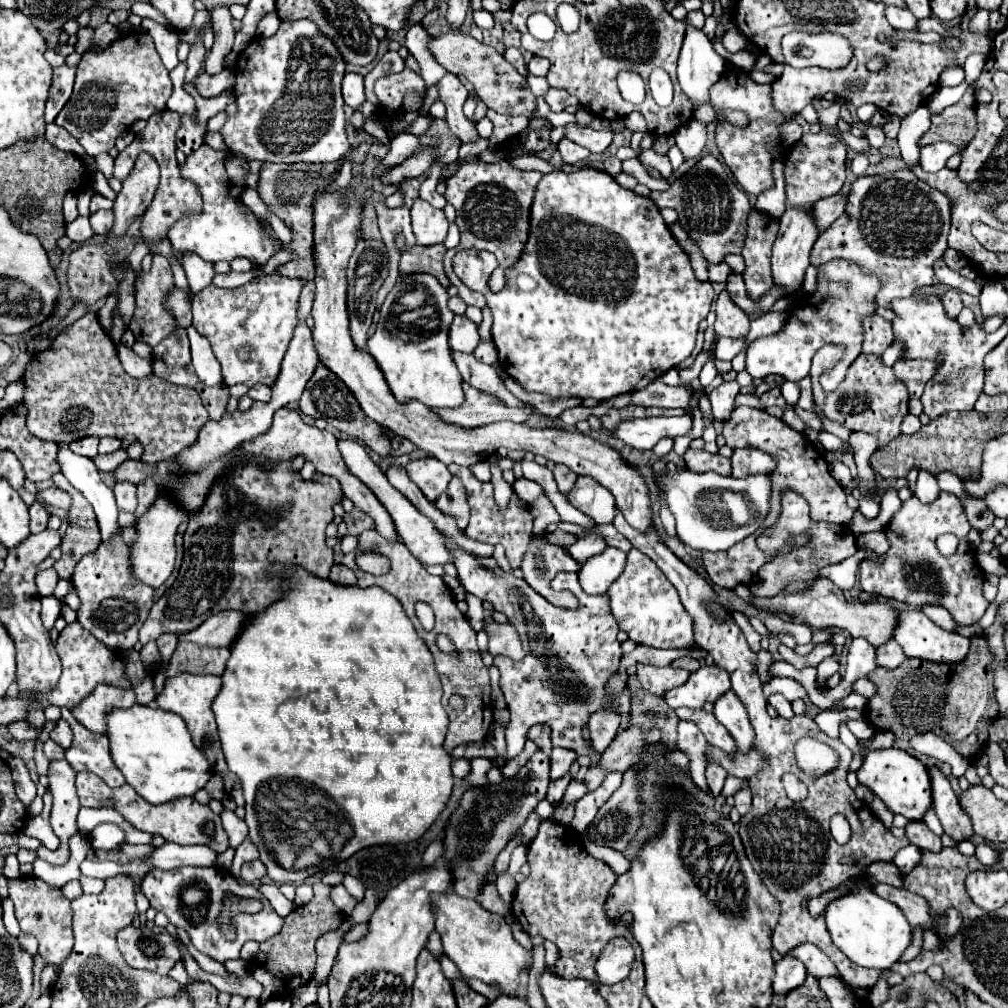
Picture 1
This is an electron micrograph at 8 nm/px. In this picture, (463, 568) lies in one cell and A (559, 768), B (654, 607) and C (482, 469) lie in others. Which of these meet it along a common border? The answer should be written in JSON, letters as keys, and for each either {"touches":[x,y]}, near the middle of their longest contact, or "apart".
{"A":{"touches":[566,748]},"B":{"touches":[611,612]},"C":"apart"}

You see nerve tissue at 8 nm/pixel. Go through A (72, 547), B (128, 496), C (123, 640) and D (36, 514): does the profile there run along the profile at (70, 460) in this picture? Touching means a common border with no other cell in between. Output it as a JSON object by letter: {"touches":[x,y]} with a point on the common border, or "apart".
{"A":{"touches":[86,500]},"B":{"touches":[115,499]},"C":{"touches":[111,536]},"D":"apart"}

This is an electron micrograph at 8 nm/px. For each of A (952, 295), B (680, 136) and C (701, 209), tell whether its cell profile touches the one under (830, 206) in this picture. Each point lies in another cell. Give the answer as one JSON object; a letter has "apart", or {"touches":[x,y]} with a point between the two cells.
{"A":"apart","B":"apart","C":"apart"}

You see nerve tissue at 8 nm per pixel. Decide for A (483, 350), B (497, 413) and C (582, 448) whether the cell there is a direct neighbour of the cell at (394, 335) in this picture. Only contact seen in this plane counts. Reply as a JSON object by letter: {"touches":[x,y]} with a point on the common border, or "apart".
{"A":"apart","B":{"touches":[456,405]},"C":{"touches":[390,387]}}

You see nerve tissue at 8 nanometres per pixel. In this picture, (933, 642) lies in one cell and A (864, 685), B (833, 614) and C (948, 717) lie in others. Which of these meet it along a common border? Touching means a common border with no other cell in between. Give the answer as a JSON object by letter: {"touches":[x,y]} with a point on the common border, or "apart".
{"A":"apart","B":{"touches":[894,625]},"C":{"touches":[943,662]}}

